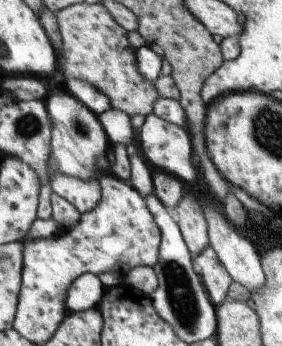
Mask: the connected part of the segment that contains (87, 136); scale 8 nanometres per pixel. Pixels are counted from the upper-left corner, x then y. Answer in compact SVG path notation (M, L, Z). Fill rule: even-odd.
M70 93L50 95L43 101L52 120L52 156L47 178L51 181L56 174L68 174L85 180L102 179L104 172L98 169L98 157L105 156L106 149L113 145L99 115Z

